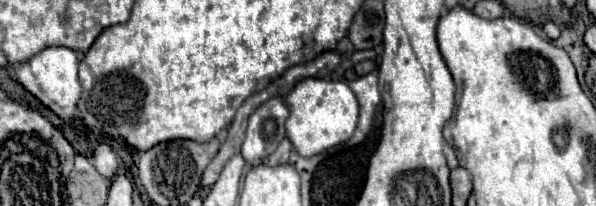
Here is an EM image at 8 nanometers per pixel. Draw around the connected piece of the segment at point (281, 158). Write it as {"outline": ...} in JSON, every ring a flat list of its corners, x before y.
{"outline":[[284,138,280,142,280,146,268,156,268,166,280,166,280,164,286,164,288,162,288,156,290,156,290,150,292,150,292,144,288,138]]}

